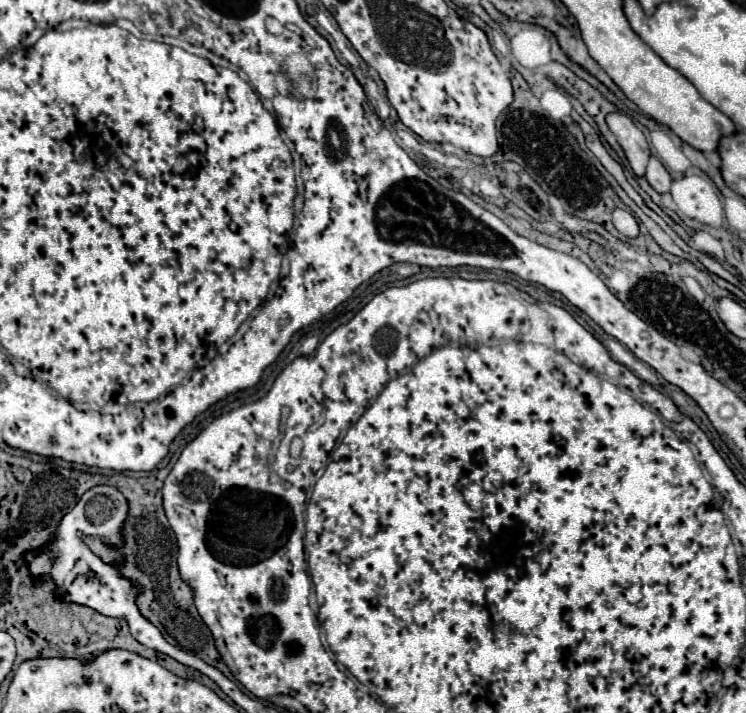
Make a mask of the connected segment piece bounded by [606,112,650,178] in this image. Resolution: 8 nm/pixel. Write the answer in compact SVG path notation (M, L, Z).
M612 112L606 118L606 122L610 126L610 132L616 136L618 144L622 146L630 168L634 170L634 174L638 178L642 178L644 172L646 172L648 158L650 158L650 148L648 148L648 142L644 138L644 134L640 132L640 128L626 114Z

